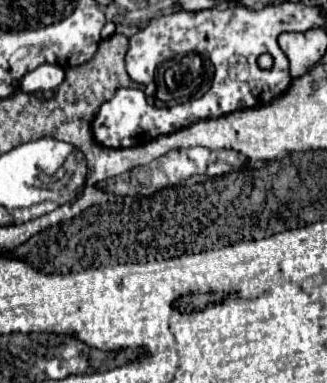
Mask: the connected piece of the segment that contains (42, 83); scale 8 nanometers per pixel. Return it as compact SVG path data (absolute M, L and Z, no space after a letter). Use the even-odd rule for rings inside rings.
M42 64L36 70L28 72L22 82L20 88L24 92L36 92L36 90L54 90L60 82L64 80L64 70L60 66L52 66L52 64Z

